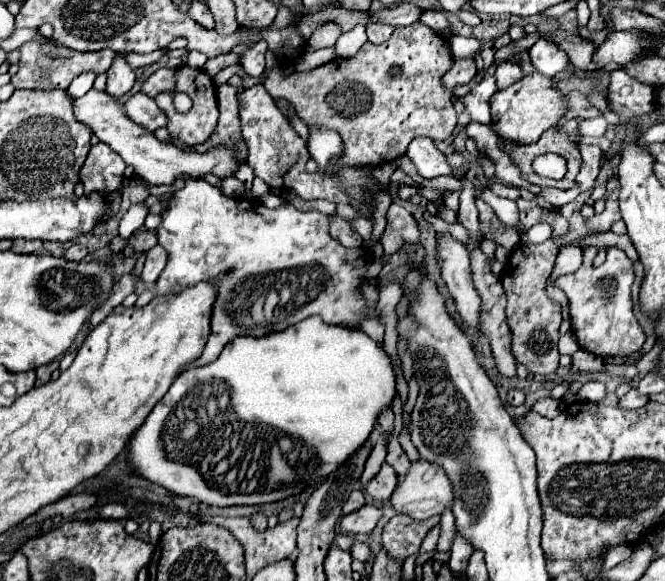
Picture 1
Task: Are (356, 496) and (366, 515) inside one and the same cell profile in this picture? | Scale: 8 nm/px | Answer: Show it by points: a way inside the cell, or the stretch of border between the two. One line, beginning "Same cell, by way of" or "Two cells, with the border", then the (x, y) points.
Two cells, with the border (342, 515), (347, 515), (351, 512), (355, 512), (355, 510), (359, 510), (361, 506), (364, 506), (366, 504)

